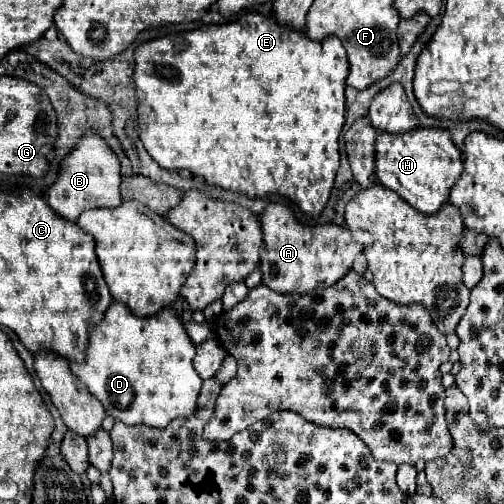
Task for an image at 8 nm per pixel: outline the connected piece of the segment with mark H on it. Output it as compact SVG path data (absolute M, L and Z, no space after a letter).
M417 128L409 134L381 134L375 138L375 178L395 190L423 214L435 214L449 200L449 190L461 176L461 150L443 128Z

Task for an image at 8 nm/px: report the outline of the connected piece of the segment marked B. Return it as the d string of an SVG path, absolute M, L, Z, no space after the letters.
M85 134L77 146L65 156L65 162L61 162L57 180L51 184L47 192L49 206L67 220L77 220L77 216L87 208L99 208L99 206L119 206L119 184L121 184L121 164L119 158L105 146L105 140L97 134Z

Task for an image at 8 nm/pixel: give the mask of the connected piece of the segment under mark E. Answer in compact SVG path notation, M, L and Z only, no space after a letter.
M247 12L235 22L227 24L207 24L197 30L177 32L175 36L163 36L143 42L135 50L135 96L139 114L139 136L153 156L153 160L167 170L189 170L191 174L203 176L209 184L221 186L225 190L243 192L251 198L281 194L291 198L305 214L317 218L329 200L329 192L339 170L339 134L345 122L345 78L347 78L347 54L337 36L327 36L321 42L313 42L305 32L293 30L291 26L279 24L273 16L263 16L259 12Z

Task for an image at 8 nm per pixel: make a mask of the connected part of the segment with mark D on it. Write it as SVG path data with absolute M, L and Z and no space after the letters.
M111 302L109 310L105 312L105 318L101 318L101 322L97 322L97 326L89 330L85 362L69 362L69 366L73 374L87 384L89 392L103 402L105 412L111 414L115 420L127 426L145 424L165 428L173 418L191 416L197 408L197 396L203 380L193 368L193 356L195 346L171 308L159 310L149 318L137 318L127 306L121 306L121 302Z

